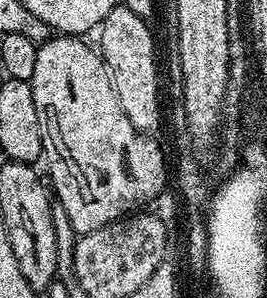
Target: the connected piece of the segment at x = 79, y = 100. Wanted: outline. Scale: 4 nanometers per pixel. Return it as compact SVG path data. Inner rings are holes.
M58 34L48 43L39 44L36 70L29 80L40 118L44 160L50 163L49 183L57 203L68 210L68 222L72 222L78 234L100 230L100 226L123 219L137 209L134 208L137 204L152 199L166 184L166 160L157 142L149 140L145 131L132 126L120 106L101 55L80 40L83 39L74 34Z

